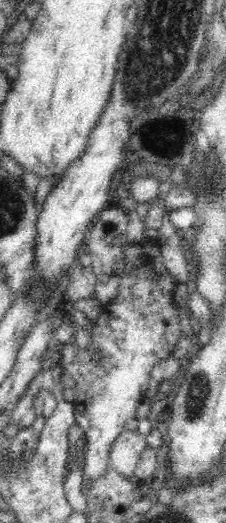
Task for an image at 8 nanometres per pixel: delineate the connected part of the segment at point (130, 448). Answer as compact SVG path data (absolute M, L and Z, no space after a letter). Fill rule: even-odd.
M125 430L111 446L109 466L124 477L132 478L143 449L146 437L139 432Z

